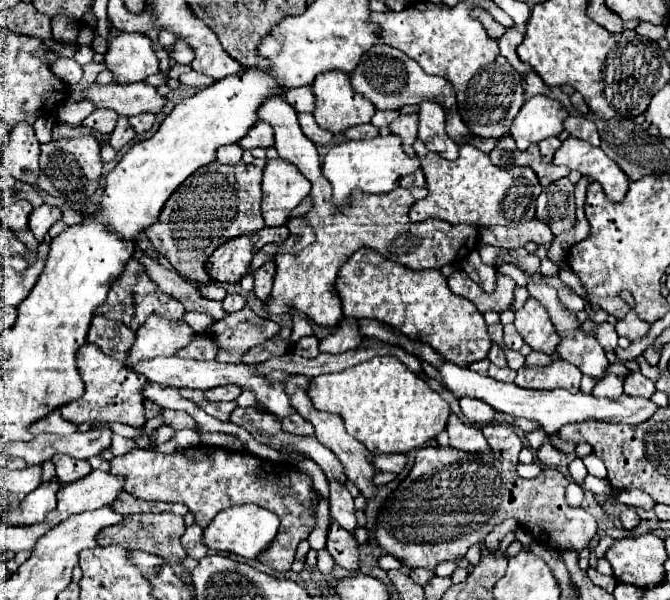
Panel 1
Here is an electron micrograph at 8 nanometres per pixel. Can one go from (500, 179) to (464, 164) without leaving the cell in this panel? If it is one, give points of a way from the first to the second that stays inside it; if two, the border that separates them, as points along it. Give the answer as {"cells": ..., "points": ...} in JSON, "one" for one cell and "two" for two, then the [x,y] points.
{"cells":"one","points":[[481,181]]}

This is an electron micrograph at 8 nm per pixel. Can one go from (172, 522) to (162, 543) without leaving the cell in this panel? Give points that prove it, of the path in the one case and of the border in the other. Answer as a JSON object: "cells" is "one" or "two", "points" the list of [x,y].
{"cells":"one","points":[[165,533]]}

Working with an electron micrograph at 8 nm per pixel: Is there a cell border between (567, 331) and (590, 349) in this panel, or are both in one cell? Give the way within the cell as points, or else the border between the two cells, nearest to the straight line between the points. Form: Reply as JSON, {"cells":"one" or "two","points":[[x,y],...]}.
{"cells":"one","points":[[579,335],[589,347]]}

